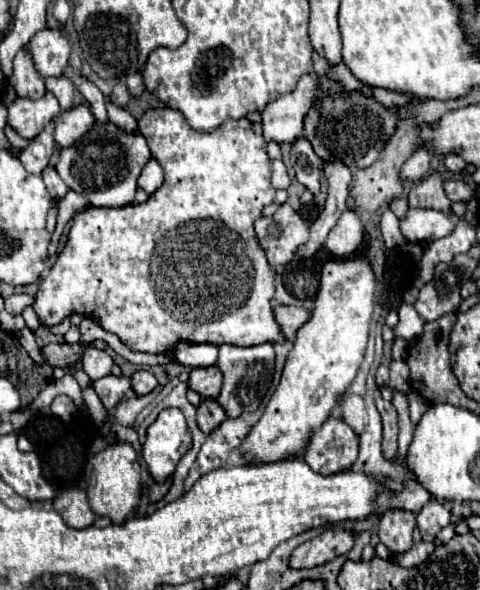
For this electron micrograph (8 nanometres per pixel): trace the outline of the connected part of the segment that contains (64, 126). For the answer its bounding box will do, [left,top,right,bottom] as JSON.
[54,105,96,147]

